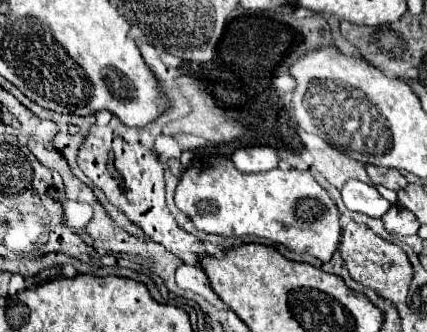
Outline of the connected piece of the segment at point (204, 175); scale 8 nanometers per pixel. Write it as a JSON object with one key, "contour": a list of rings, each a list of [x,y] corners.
{"contour":[[[219,158],[217,164],[205,170],[197,170],[197,164],[183,170],[179,184],[175,188],[175,204],[177,208],[191,218],[197,230],[221,234],[221,236],[257,236],[267,238],[273,244],[283,244],[293,252],[309,252],[311,256],[319,258],[321,262],[331,260],[333,252],[341,240],[341,226],[339,226],[339,210],[331,200],[329,192],[309,174],[301,170],[281,170],[275,168],[271,172],[261,174],[243,174],[239,172],[229,158]]]}

